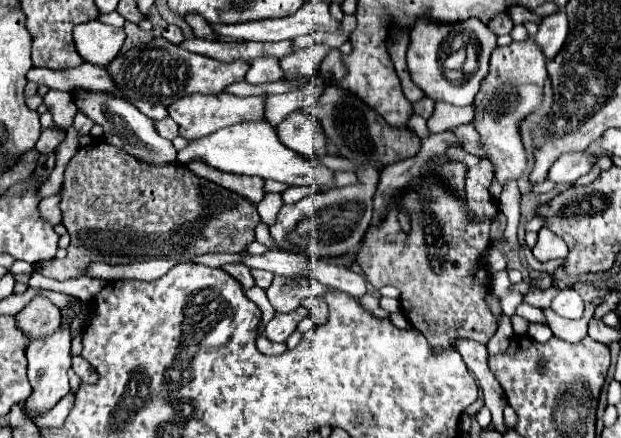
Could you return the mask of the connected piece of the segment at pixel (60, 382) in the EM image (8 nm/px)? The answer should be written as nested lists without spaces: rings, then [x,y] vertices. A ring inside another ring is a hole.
[[[72,316],[60,318],[58,330],[54,334],[48,334],[46,338],[36,338],[30,342],[26,356],[28,356],[28,380],[32,384],[32,396],[26,400],[26,408],[34,410],[38,414],[48,412],[60,398],[64,398],[70,390],[68,386],[68,370],[72,362],[72,352],[70,352],[70,342],[72,342]]]

